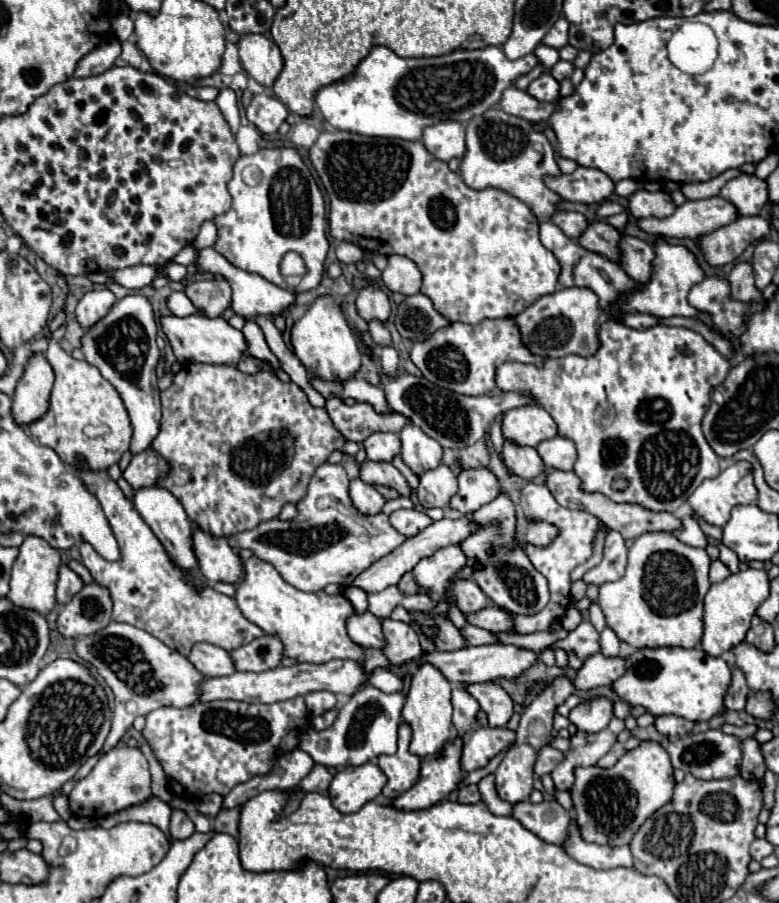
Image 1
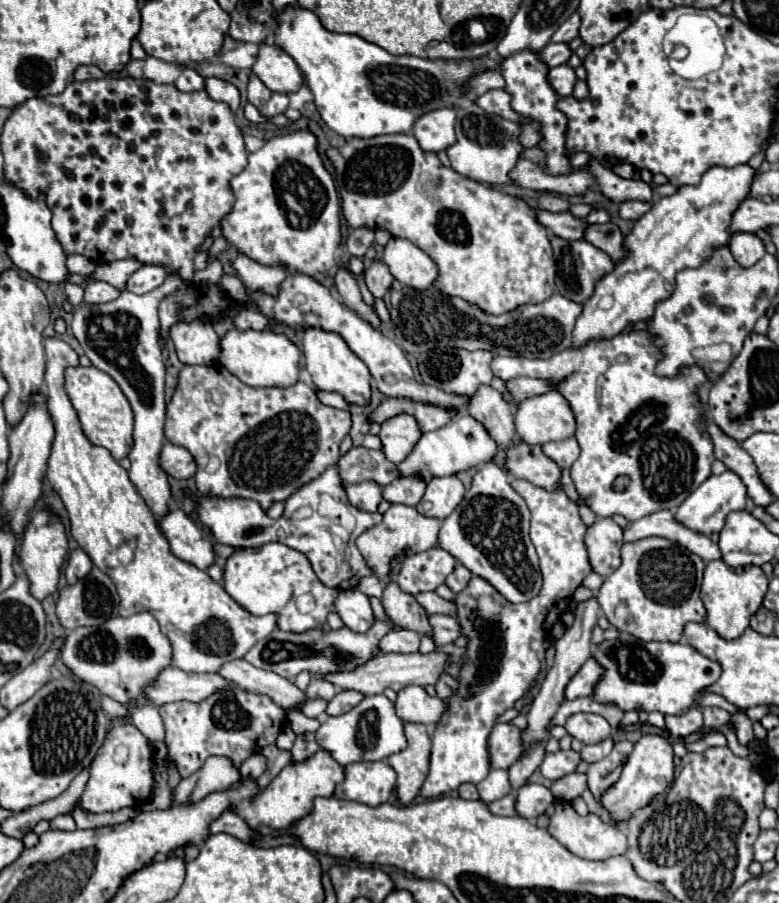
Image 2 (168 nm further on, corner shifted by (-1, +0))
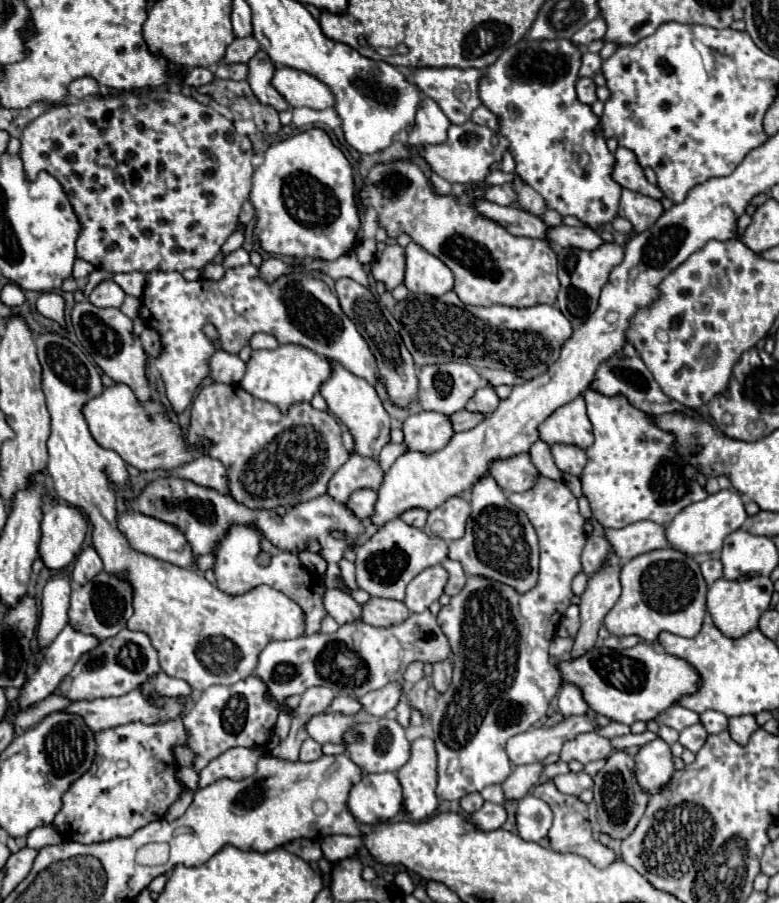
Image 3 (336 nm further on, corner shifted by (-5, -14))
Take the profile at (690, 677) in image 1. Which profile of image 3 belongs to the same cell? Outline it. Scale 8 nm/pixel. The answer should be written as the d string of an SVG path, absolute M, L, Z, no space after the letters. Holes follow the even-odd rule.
M639 642L629 650L593 648L577 660L561 662L563 680L569 680L583 688L583 696L597 714L621 724L633 724L635 720L655 720L667 708L679 702L679 698L695 694L699 690L701 676L683 658L667 652L657 652L651 644Z

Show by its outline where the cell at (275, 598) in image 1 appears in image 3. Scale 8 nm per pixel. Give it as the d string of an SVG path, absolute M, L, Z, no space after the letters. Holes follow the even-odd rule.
M231 526L229 534L225 540L219 544L215 552L215 576L217 576L217 586L229 594L229 596L241 596L261 584L267 584L279 592L283 592L287 598L297 602L303 608L305 616L305 634L315 634L321 632L321 622L327 616L325 604L323 604L323 594L325 586L317 578L315 572L305 568L301 560L295 554L289 552L279 552L275 546L271 546L259 532L247 526ZM265 550L269 554L269 564L259 564L259 554Z

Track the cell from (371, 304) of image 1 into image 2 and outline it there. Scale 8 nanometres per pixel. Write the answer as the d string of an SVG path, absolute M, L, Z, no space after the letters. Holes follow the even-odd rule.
M373 260L371 266L365 270L365 280L371 294L375 298L381 298L393 282L393 274L387 270L387 264L383 260Z

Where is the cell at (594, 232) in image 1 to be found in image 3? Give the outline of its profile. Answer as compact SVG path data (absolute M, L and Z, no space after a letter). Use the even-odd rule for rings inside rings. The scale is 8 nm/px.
M475 200L473 204L481 216L495 220L503 228L507 228L513 236L547 240L549 226L539 216L531 216L531 212L525 212L525 210L513 208L513 206L499 206L489 200Z

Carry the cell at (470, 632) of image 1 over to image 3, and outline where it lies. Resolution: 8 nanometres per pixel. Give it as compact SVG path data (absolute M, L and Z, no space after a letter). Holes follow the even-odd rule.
M427 610L423 614L411 614L403 624L391 628L375 628L365 622L351 622L339 626L333 634L313 634L293 640L279 640L267 644L259 654L253 676L265 682L277 700L285 700L293 694L303 694L311 686L327 686L337 696L359 698L371 690L379 690L389 682L399 682L411 660L441 662L451 654L447 636L441 632L437 618Z

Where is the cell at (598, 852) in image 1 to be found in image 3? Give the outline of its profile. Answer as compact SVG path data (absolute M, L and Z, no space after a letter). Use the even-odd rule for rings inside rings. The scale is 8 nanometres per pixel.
M551 780L545 782L545 784L541 784L541 786L535 786L535 788L533 788L533 796L545 800L545 802L549 804L549 808L553 810L553 826L551 826L551 830L549 830L547 836L549 836L551 848L553 848L555 852L579 854L579 856L587 858L587 860L589 860L593 866L597 866L597 868L605 868L605 866L609 866L611 862L617 860L617 856L615 856L615 852L613 852L611 848L607 848L607 846L603 846L599 840L593 840L593 838L591 838L591 830L587 830L587 822L589 822L589 820L587 820L587 806L585 806L583 802L579 802L577 796L561 794Z

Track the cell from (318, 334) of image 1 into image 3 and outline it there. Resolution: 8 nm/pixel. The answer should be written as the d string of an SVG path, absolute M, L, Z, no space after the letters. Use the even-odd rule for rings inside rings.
M329 360L331 364L331 378L321 384L321 396L327 400L329 410L349 428L349 432L355 438L355 452L361 456L377 458L381 448L389 442L389 416L375 392L373 386L369 386L363 378L347 372L339 362Z

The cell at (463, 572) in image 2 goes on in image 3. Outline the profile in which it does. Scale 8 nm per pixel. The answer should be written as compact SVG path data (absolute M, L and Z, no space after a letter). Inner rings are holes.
M447 558L447 560L443 562L443 566L445 566L445 568L447 568L447 572L449 572L449 582L447 582L445 594L455 596L455 594L459 594L459 592L463 590L465 582L467 582L467 576L465 576L465 572L463 572L461 564L459 564L459 562L455 562L455 560L449 560L449 558Z

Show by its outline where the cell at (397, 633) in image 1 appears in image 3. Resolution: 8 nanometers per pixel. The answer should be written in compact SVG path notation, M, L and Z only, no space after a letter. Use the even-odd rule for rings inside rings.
M411 662L411 664L407 666L405 674L403 674L403 678L405 678L407 684L419 682L423 676L425 676L425 674L423 674L423 662Z

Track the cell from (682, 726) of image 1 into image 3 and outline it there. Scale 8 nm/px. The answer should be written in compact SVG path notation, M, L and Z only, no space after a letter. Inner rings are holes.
M693 724L693 726L687 726L685 730L679 732L679 744L687 750L691 750L693 754L697 754L701 750L701 746L705 744L707 740L707 730L703 728L703 724Z

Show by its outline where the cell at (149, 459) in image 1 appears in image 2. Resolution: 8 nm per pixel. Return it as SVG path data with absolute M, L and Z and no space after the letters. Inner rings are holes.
M165 442L165 446L163 446L159 462L167 474L171 474L173 478L179 478L179 480L193 478L195 470L197 470L195 458L183 446L175 446L169 442Z

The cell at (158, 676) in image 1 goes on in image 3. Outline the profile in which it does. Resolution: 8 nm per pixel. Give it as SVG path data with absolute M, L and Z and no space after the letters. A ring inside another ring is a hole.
M121 630L117 636L101 640L93 650L85 652L75 664L73 672L59 684L59 694L69 700L97 700L109 696L123 696L143 686L151 676L159 674L159 656L145 632Z

